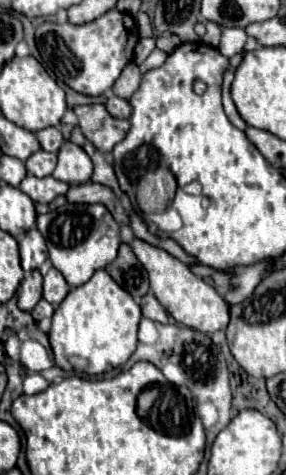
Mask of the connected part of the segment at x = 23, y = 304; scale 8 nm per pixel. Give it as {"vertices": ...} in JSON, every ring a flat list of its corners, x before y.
{"vertices":[[30,271,18,287,18,307,22,311,32,311,42,299,42,275,40,271]]}

